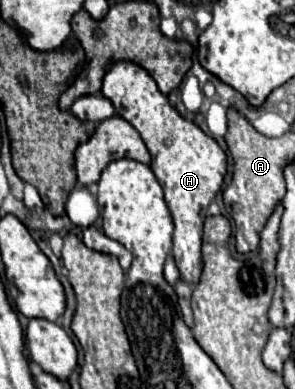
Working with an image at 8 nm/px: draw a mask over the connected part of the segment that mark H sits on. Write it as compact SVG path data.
M115 62L103 78L101 94L109 98L115 112L125 118L141 134L151 154L151 170L163 186L165 200L173 214L173 256L181 272L181 278L197 284L203 260L201 260L201 230L207 216L207 208L223 186L227 172L227 156L221 146L207 136L197 124L185 120L171 104L165 94L157 88L151 74L133 62Z

